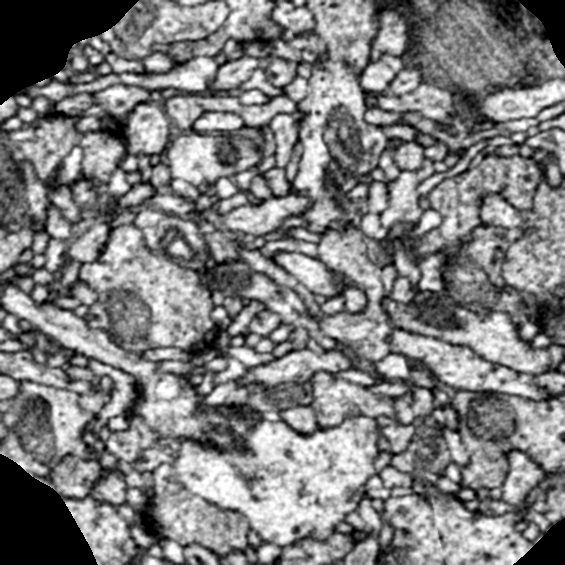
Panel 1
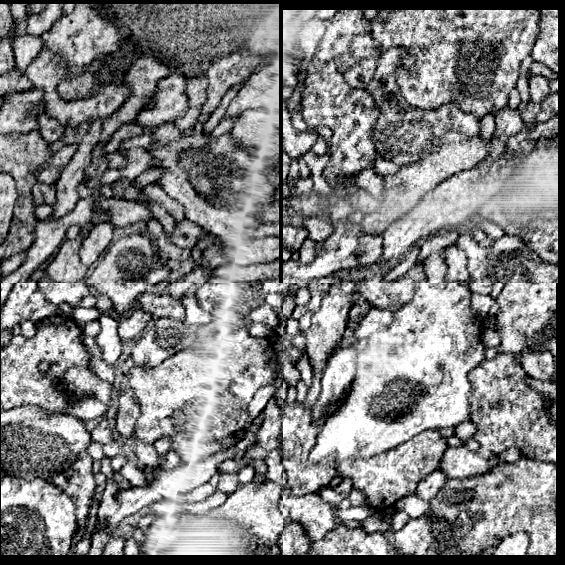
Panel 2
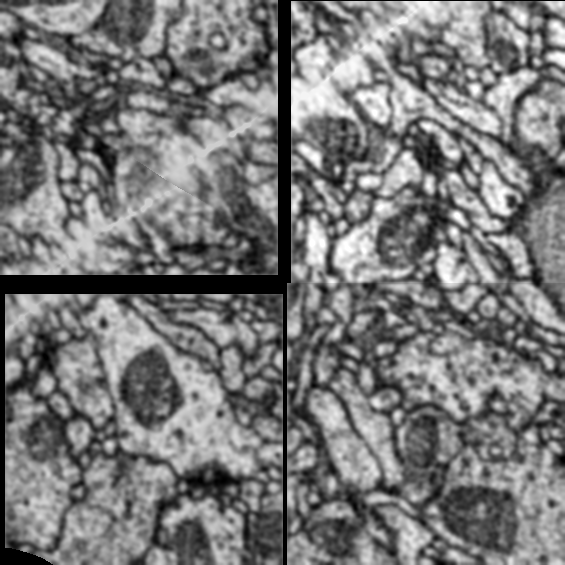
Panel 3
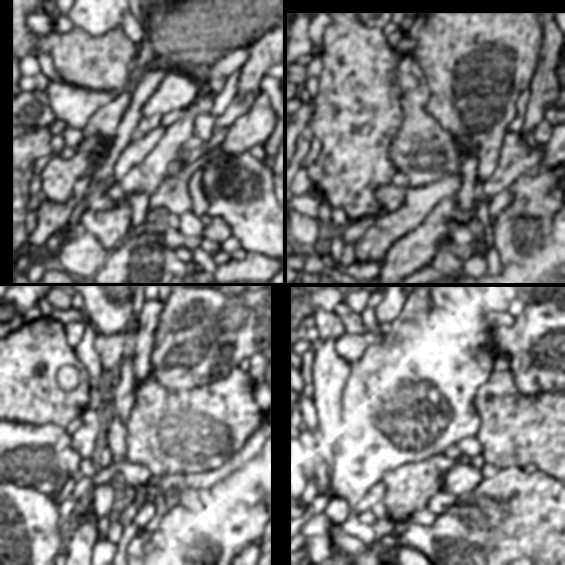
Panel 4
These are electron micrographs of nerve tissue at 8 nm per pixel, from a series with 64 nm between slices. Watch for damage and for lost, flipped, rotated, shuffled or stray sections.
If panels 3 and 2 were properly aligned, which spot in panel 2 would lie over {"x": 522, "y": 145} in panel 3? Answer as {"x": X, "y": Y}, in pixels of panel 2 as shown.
{"x": 111, "y": 86}

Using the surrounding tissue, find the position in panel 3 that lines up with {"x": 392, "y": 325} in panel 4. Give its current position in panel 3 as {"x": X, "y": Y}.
{"x": 252, "y": 394}

